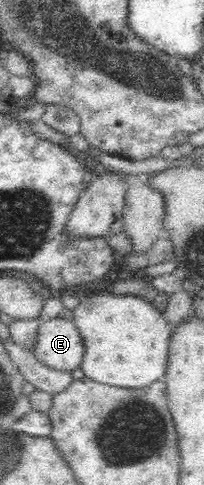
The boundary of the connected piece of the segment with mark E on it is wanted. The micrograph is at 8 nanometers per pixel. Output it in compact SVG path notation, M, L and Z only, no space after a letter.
M53 316L40 322L38 344L32 353L50 368L73 372L82 366L85 340L74 320Z

